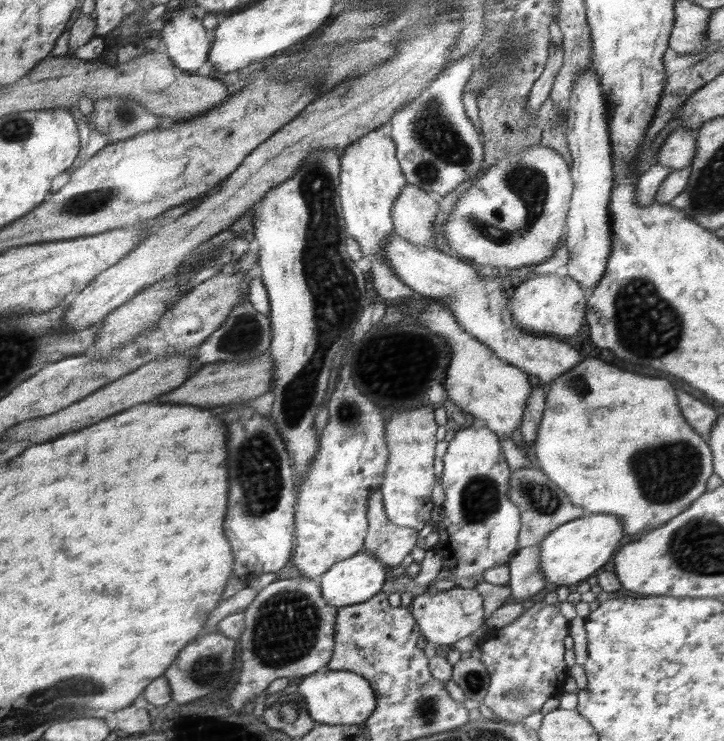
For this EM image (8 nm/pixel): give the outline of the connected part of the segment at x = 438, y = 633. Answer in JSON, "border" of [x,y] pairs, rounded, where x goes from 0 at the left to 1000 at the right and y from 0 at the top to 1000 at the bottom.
{"border":[[[628,791],[613,798],[587,798],[573,806],[568,815],[569,826],[584,849],[586,861],[599,869],[635,869],[637,861],[649,861],[656,850],[670,841],[667,807],[653,791]]]}

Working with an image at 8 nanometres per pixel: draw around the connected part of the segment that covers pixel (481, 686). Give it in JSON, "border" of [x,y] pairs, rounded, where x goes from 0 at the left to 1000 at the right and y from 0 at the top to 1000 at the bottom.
{"border":[[[635,889],[626,899],[623,916],[638,928],[644,943],[667,949],[675,924],[675,907],[663,889]]]}

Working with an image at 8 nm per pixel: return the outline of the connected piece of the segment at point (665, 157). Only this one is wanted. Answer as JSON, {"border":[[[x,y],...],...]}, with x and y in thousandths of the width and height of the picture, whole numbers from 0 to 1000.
{"border":[[[930,171],[923,179],[921,193],[912,200],[907,220],[914,220],[927,229],[950,225],[960,209],[961,177],[948,171]]]}

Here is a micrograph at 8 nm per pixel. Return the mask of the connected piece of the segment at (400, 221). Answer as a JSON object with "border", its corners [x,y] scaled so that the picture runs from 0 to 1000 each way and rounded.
{"border":[[[562,248],[541,279],[547,317],[569,329],[598,332],[602,316],[597,312],[597,301],[606,285],[609,269],[608,263]]]}

